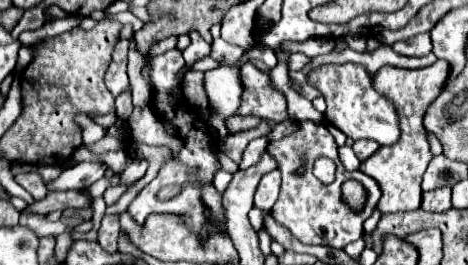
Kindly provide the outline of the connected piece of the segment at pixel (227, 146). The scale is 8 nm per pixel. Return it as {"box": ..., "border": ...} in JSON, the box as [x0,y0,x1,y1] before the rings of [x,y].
{"box":[218,120,272,164],"border":[[[262,120],[260,126],[256,128],[250,128],[250,130],[242,130],[242,132],[236,132],[236,134],[228,134],[226,140],[220,140],[218,146],[222,148],[222,152],[226,152],[236,164],[242,162],[242,152],[244,148],[248,146],[250,140],[254,138],[260,138],[260,136],[268,136],[272,132],[272,126],[268,124],[268,120]]]}

